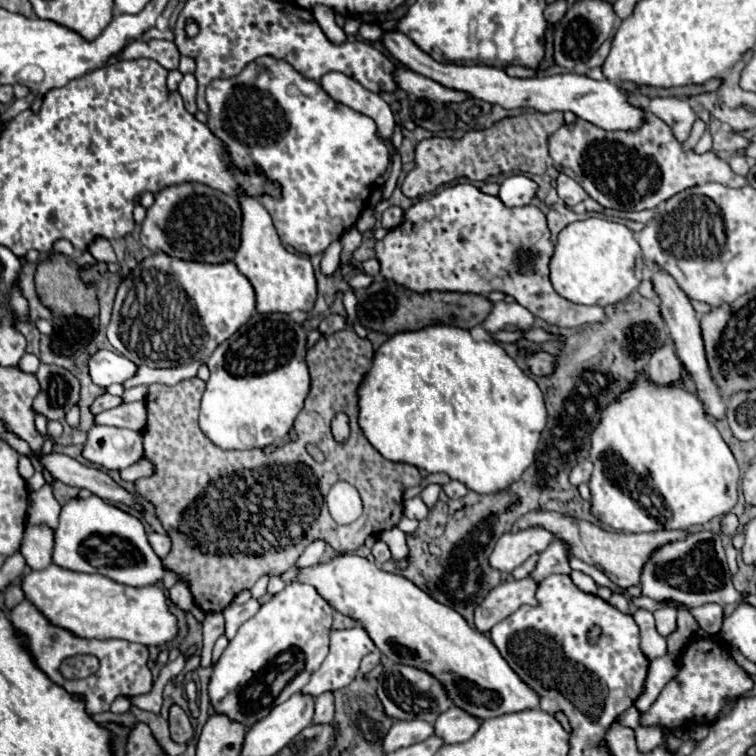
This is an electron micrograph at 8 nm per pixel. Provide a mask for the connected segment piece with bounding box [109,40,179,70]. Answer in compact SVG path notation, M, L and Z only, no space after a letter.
M149 40L149 42L131 42L119 58L111 58L109 64L117 60L135 60L135 58L151 58L159 62L167 70L175 70L179 66L179 50L175 42L169 40Z

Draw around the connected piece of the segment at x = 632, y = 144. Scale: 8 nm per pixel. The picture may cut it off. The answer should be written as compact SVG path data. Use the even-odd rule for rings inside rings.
M645 108L645 124L637 132L609 132L589 124L587 120L575 118L573 124L563 124L547 140L549 156L557 172L577 180L583 190L599 202L603 208L613 210L647 210L657 208L661 202L671 196L707 182L719 182L723 186L739 188L747 180L737 176L729 164L717 158L713 152L699 155L693 150L683 150L679 140L673 136L673 130L657 116ZM647 168L653 174L653 188L641 188L641 170Z

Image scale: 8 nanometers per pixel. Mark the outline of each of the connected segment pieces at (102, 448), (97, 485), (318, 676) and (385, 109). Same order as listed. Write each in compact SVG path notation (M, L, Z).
M95 426L87 434L83 456L107 470L123 470L143 456L141 432L115 426Z
M53 452L49 456L41 456L41 464L51 472L51 476L55 480L61 480L69 486L77 486L77 488L87 488L89 492L97 494L103 500L111 500L111 502L121 502L131 510L143 512L143 506L139 502L139 498L131 492L127 492L125 488L121 488L107 472L99 470L99 468L89 468L79 464L77 460Z
M361 626L347 628L347 630L333 630L329 654L323 660L321 668L313 672L303 692L311 696L319 696L329 690L335 692L345 688L357 676L361 658L375 650L377 646Z
M339 72L325 74L319 84L339 104L349 106L351 110L361 112L363 116L369 116L377 124L377 136L381 136L381 140L385 140L387 144L391 142L395 132L395 116L389 104L379 94L365 90L353 78Z

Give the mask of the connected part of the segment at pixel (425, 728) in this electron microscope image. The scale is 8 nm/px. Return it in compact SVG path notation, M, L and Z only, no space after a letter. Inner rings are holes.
M397 720L389 734L383 740L383 748L385 752L395 752L403 746L411 746L417 744L421 740L427 740L429 736L433 736L433 724L425 722L425 720Z

